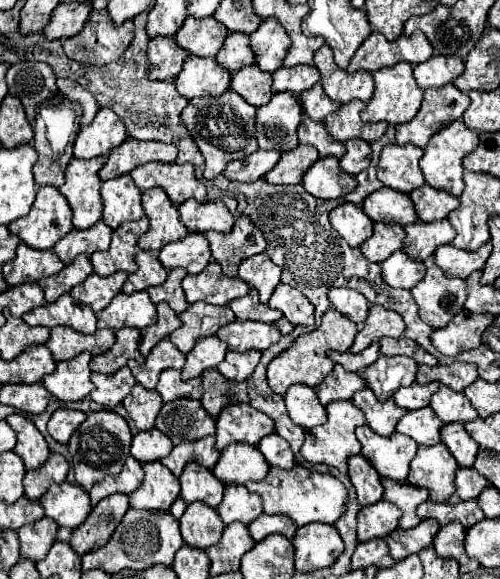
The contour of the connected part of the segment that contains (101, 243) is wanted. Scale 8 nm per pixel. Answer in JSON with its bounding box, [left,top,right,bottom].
[52,221,112,265]

